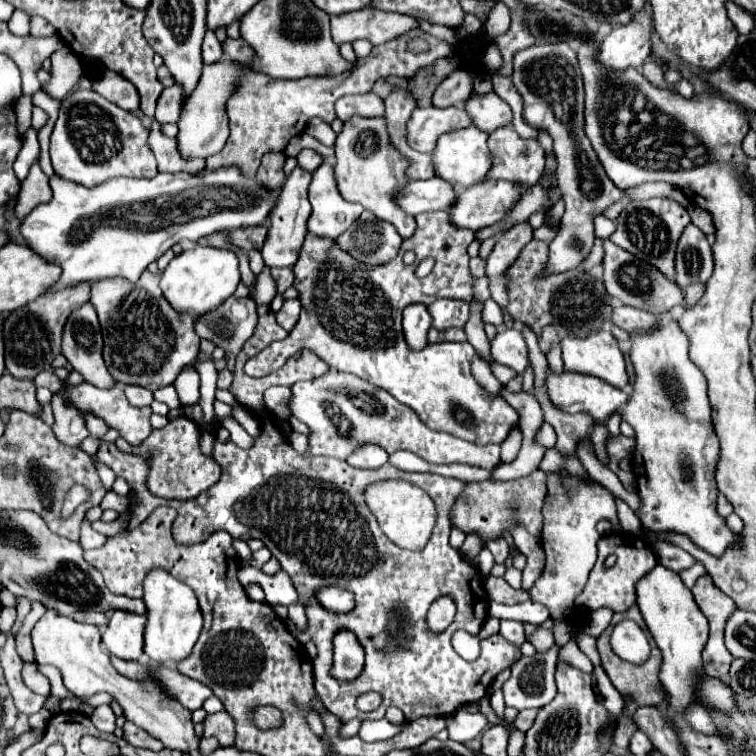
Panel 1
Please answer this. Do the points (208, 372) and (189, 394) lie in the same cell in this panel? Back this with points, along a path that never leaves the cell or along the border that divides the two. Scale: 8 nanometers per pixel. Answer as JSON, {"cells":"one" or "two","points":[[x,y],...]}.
{"cells":"two","points":[[193,365],[195,365],[201,380],[201,398],[199,404]]}

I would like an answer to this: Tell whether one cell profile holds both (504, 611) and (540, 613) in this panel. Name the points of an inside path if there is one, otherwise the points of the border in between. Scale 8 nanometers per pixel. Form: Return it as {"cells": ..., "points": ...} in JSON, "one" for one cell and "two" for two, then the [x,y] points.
{"cells":"one","points":[[522,612]]}

